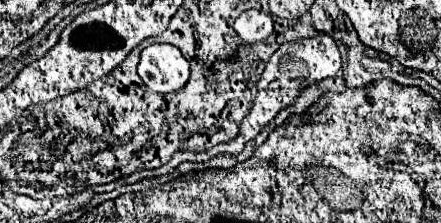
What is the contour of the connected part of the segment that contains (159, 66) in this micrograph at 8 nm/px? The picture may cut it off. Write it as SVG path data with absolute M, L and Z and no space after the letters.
M148 45L140 53L138 75L144 85L158 93L178 91L190 77L188 61L174 45Z

